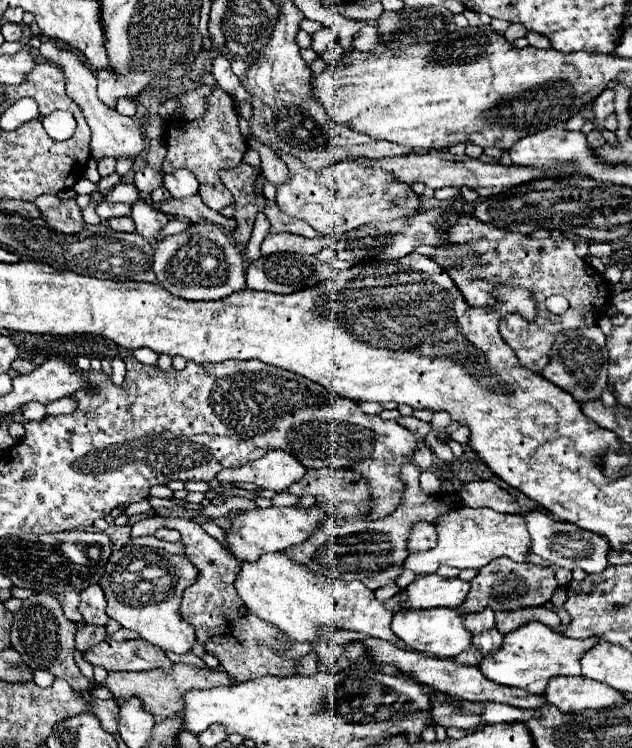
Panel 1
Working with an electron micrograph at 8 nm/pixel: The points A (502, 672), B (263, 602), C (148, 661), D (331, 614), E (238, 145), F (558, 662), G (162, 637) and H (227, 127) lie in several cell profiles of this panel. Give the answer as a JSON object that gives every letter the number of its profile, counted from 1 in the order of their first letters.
{"A":1,"B":2,"C":3,"D":2,"E":4,"F":1,"G":5,"H":4}

